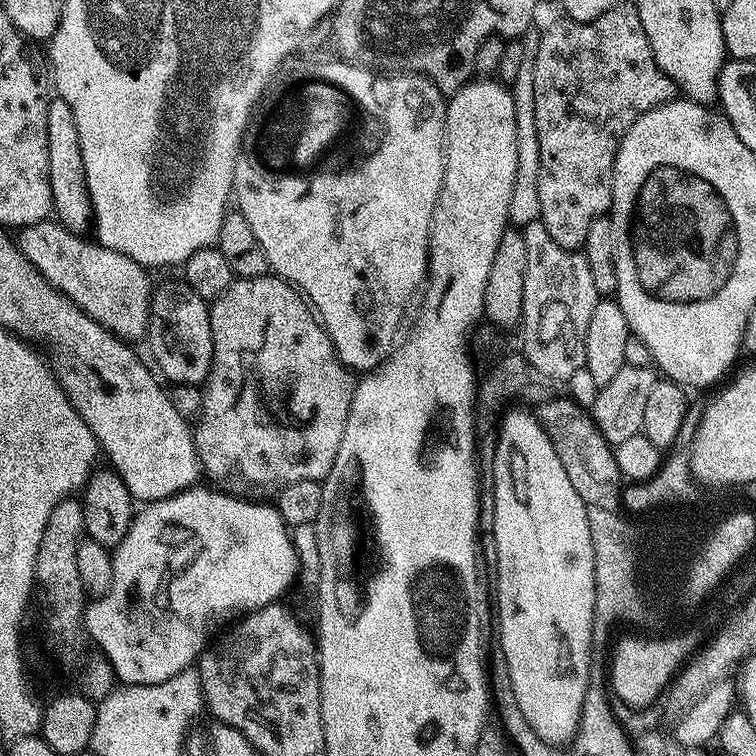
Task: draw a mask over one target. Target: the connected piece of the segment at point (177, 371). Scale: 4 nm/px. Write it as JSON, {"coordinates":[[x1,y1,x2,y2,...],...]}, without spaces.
{"coordinates":[[176,278,173,284,162,285,161,288,159,285,153,291,152,319,148,322,146,344,152,347,152,356,157,364,155,367,165,381,172,380,173,385,195,386,203,385,207,381,208,375,212,372,212,351,214,350,209,307,209,301,201,298,180,278]]}

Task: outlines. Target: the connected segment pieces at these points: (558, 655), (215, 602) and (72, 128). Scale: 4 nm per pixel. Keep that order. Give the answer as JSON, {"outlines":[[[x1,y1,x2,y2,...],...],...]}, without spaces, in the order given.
{"outlines":[[[516,408,513,412,505,411,498,424,496,449,494,450,494,494,493,494,493,526,490,533,490,544,497,550,497,566,494,573,496,579,496,616,500,619,500,640,498,647,506,658,506,670,510,674,510,686,514,686,514,698,518,702,518,710,530,722,534,734,542,738,545,744,563,746,568,739,575,737,580,731,580,715,584,705,584,695,588,684,591,654,591,624,594,618,595,602,595,570,594,546,590,538,589,506,578,496,571,478,566,474,561,459,555,453,550,438,544,433,537,417,530,411,523,412]],[[193,486,186,489,185,492,179,492,165,500,153,500,145,503,141,507,144,509,141,512,139,509,133,515,130,530,126,530,126,538,122,538,120,545,112,552,114,578,110,582,110,590,106,595,93,599,85,607,85,633,90,637,91,643,93,640,100,647,97,649,108,659,112,672,121,685,147,686,157,684,174,678,180,672,189,671,199,661,201,652,208,647,217,633,227,629,233,622,247,616,249,612,258,610,267,604,277,603,283,597,280,595,300,576,298,554,294,554,294,546,292,545,292,533,288,525,284,523,284,519,278,514,276,507,268,502,257,502,252,498,234,496,212,486,207,486,208,488,200,487]],[[52,98,48,101,46,110,46,150,50,158,50,190,52,191,52,210,55,219,66,230,87,233,93,227,92,199,90,190,86,186,86,166,82,162,82,142,78,142,78,122,74,122,74,110,66,106,66,102,59,98]]]}

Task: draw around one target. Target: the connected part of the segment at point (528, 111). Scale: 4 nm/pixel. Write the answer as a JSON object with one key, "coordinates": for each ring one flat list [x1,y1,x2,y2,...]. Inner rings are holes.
{"coordinates":[[529,30,519,41,522,46,522,67,518,69,518,78,510,85,514,98,514,114,518,126,518,170,514,174,514,190,510,190,510,210,508,223,517,229,539,221,542,205,538,195,538,166,540,165,540,147,538,146,538,126,534,122,534,58,538,58,540,32]]}

